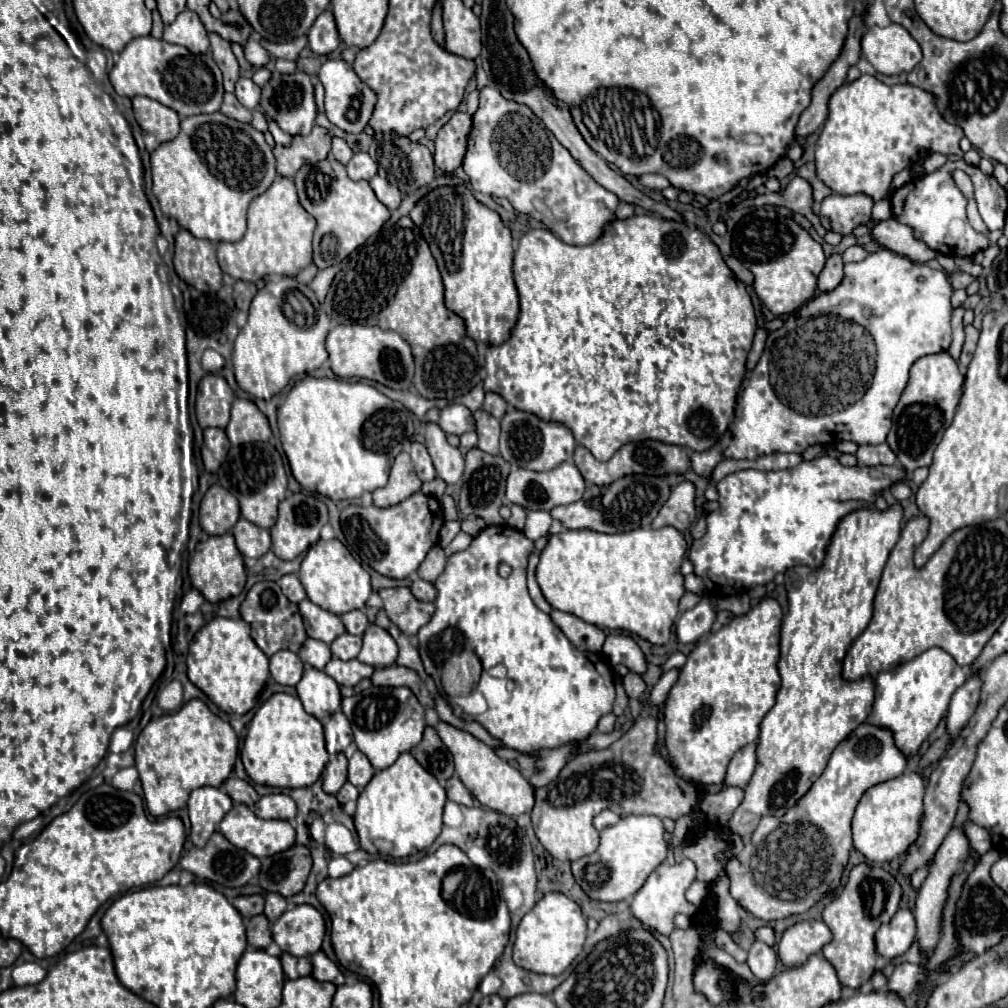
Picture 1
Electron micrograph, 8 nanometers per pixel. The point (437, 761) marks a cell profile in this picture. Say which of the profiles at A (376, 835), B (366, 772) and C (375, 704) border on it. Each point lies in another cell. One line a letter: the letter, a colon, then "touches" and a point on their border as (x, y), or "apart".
A: touches (426, 769)
B: apart
C: touches (419, 741)

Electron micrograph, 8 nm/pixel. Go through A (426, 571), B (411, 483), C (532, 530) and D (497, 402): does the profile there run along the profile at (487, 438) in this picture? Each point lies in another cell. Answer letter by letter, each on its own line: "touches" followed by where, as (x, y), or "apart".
A: apart
B: apart
C: apart
D: touches (490, 414)

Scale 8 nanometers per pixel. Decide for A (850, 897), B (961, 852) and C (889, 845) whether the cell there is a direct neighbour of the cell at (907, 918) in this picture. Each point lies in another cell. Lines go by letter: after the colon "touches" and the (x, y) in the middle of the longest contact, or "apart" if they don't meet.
A: touches (876, 932)
B: touches (915, 924)
C: apart

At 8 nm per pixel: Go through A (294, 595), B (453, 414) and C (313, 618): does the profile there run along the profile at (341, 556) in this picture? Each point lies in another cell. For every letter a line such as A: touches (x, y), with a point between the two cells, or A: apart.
A: touches (302, 586)
B: apart
C: touches (322, 607)

